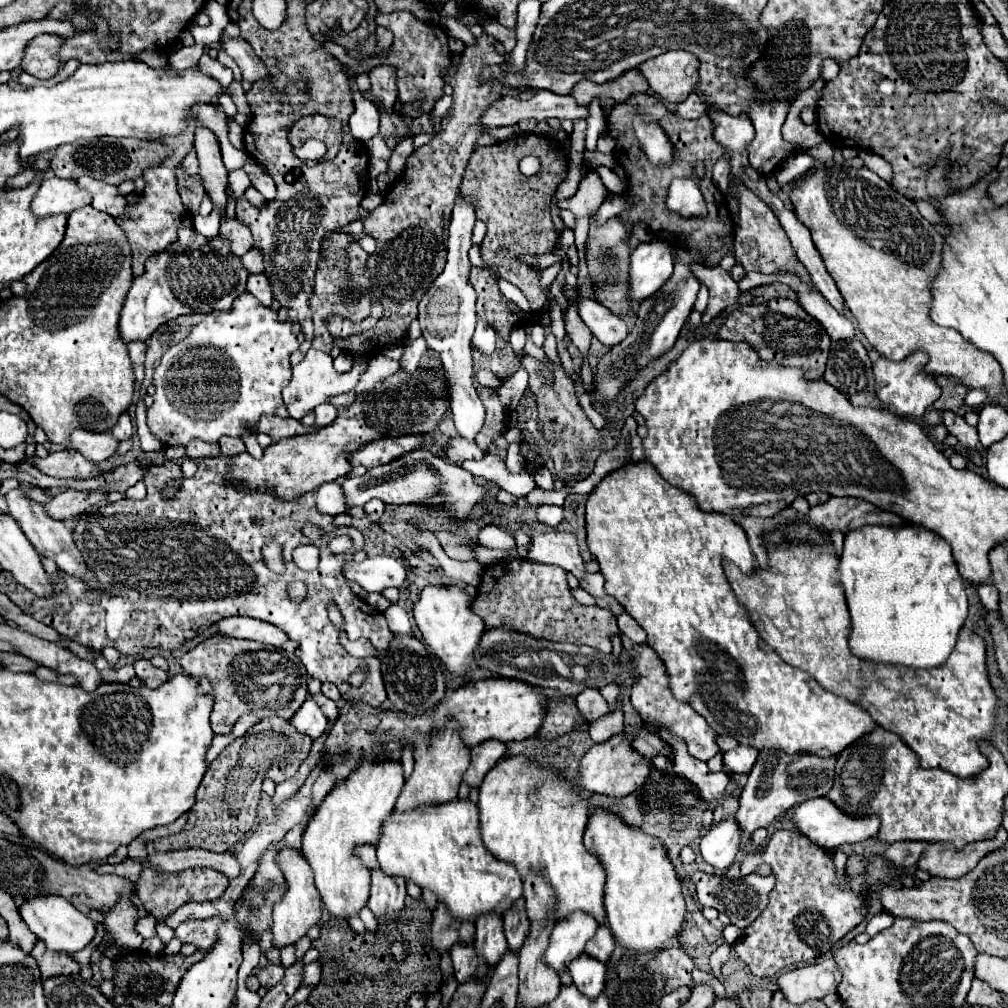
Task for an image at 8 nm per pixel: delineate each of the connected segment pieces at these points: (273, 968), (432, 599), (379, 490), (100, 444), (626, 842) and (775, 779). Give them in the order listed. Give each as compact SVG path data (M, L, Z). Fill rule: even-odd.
M268 965L264 969L260 969L256 973L256 977L260 979L260 985L276 985L282 977L284 977L284 967L282 965Z
M448 585L448 587L424 587L420 599L414 603L414 619L418 629L422 631L424 641L432 647L436 657L442 659L444 667L454 675L464 675L466 669L474 667L472 655L484 633L484 621L480 621L480 617L470 609L472 601L474 595L468 595L458 585Z
M416 449L406 453L400 459L394 459L386 465L380 465L376 469L370 469L364 477L352 477L344 479L342 489L348 497L348 507L364 507L370 499L382 499L388 505L432 505L448 511L458 511L458 515L468 515L476 505L480 505L488 491L484 485L476 483L474 475L462 469L460 465L450 465L442 457L432 455L428 449Z
M76 429L76 433L72 433L72 445L68 445L68 447L78 449L78 451L88 459L88 461L98 463L98 461L104 461L104 459L112 457L112 455L116 453L118 445L120 445L120 441L118 441L118 439L114 439L114 435L112 435L110 431L94 433L94 431L86 431L86 429Z
M596 809L590 813L584 845L602 861L606 869L604 905L608 925L616 941L636 955L660 951L672 935L680 933L686 915L682 883L674 871L664 843L640 829L626 825L618 815L606 809Z
M778 749L760 751L758 761L748 773L748 781L740 793L740 809L736 813L736 819L742 827L742 847L748 845L754 829L768 827L776 817L784 815L794 805L804 803L808 799L824 797L832 789L838 757L834 753L828 753L826 749L822 751L824 751L824 757L814 755L814 753L788 755Z

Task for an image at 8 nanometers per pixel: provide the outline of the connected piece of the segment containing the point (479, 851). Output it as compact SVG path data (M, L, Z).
M454 799L444 805L422 805L420 809L414 809L410 813L396 813L392 811L380 829L378 839L378 863L384 869L384 873L392 877L404 877L414 879L422 889L428 887L436 893L438 901L446 903L450 913L458 919L476 919L480 913L504 913L510 909L510 905L522 897L522 879L508 861L496 859L492 853L488 853L482 835L480 835L480 815L478 805L470 799Z

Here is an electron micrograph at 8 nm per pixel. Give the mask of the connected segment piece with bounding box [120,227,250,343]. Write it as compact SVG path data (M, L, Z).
M194 227L180 229L180 241L146 261L146 271L134 279L120 315L120 335L126 343L146 341L162 323L190 313L228 311L232 301L246 291L248 271L240 257L232 255L224 237L208 239Z

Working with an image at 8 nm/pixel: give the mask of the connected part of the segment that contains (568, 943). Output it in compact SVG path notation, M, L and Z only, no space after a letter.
M572 913L564 917L564 921L560 921L550 935L550 945L544 957L546 963L556 971L564 971L568 963L584 951L584 945L594 933L592 915Z

